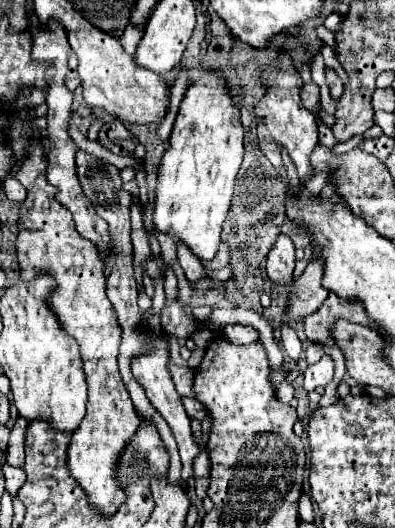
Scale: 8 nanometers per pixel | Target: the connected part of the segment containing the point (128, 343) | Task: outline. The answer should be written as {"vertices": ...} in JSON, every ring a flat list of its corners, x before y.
{"vertices":[[78,151,76,153,76,171,78,171,78,179,80,185,84,189,84,195,92,201,92,207,96,209,96,213,108,223,108,235,110,235,110,251,106,253,106,263,112,269,112,273,108,275,108,299,114,305,118,323,124,331,122,335,122,345,120,345,120,355,118,355,118,365,120,371,124,373,124,369,130,367,132,363,132,355,136,355,140,351,140,339,138,335,132,331,138,317,140,317,140,307,136,303,138,297,138,283,134,277,134,267,132,267,132,257,134,257,134,249,132,249,132,227,130,227,130,203,132,197,128,191,122,189,122,181,118,177,118,169,114,165,106,165,100,159]]}

